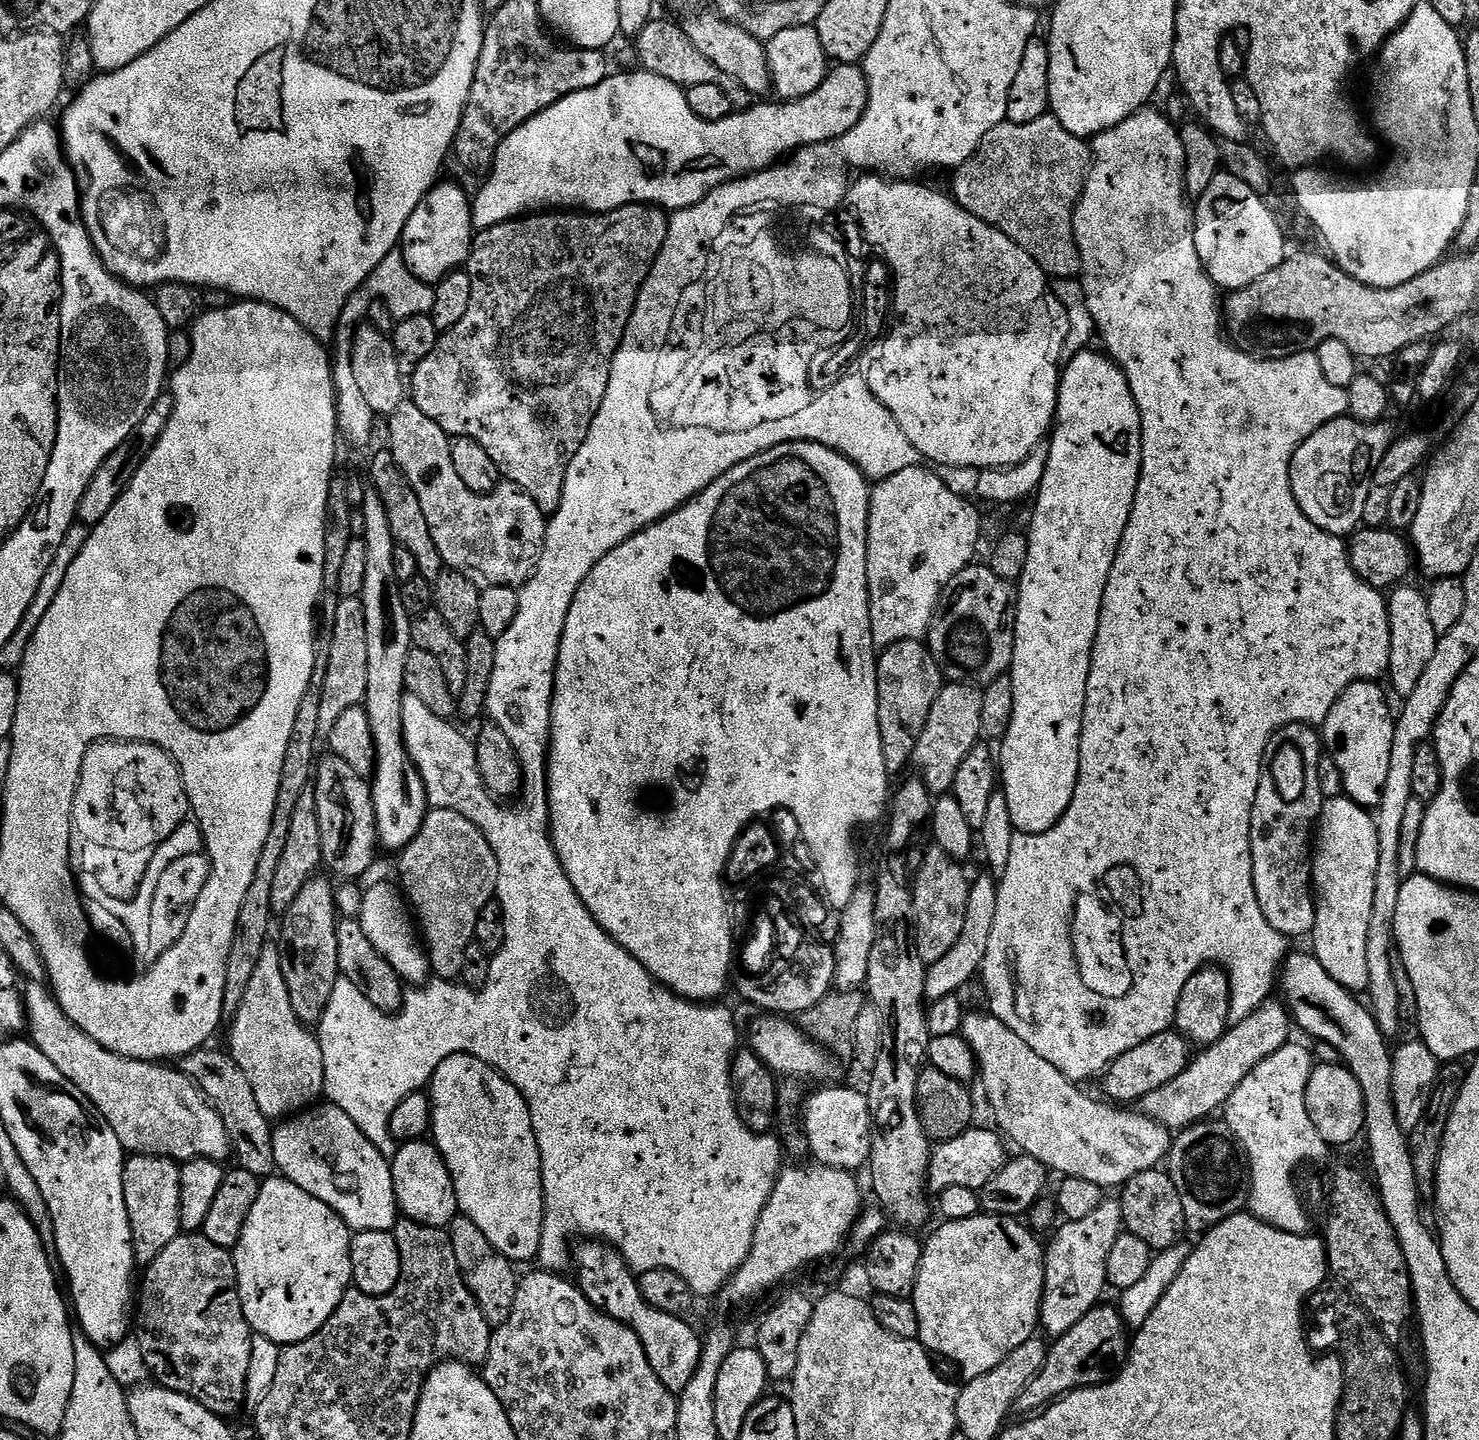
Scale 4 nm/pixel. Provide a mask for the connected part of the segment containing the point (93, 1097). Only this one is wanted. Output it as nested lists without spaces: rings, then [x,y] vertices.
[[[25,983],[22,999],[26,1032],[32,1044],[38,1046],[50,1062],[54,1062],[62,1078],[82,1090],[110,1130],[118,1134],[118,1142],[125,1153],[165,1156],[167,1160],[177,1162],[224,1162],[229,1159],[228,1131],[220,1115],[190,1077],[175,1067],[160,1062],[131,1060],[98,1046],[94,1038],[87,1036],[66,1015],[43,983]]]

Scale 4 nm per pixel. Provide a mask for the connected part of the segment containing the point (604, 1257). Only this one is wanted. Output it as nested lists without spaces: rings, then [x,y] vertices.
[[[584,1238],[580,1244],[571,1249],[570,1264],[576,1267],[575,1283],[580,1293],[588,1299],[600,1312],[608,1312],[618,1322],[622,1322],[640,1339],[642,1350],[654,1370],[658,1374],[658,1382],[668,1392],[679,1394],[686,1390],[687,1383],[698,1368],[702,1336],[695,1332],[687,1323],[687,1319],[662,1314],[662,1310],[654,1310],[642,1298],[640,1281],[634,1275],[628,1263],[622,1259],[619,1252],[610,1244],[605,1244],[595,1238]]]

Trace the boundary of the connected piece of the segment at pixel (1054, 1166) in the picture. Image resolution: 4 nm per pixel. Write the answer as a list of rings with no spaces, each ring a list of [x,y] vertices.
[[[969,1011],[962,1021],[962,1035],[966,1043],[972,1048],[972,1052],[976,1056],[976,1067],[978,1069],[979,1083],[984,1083],[984,1092],[988,1095],[988,1104],[992,1107],[992,1112],[996,1115],[995,1127],[1001,1133],[1006,1134],[1009,1141],[1012,1140],[1017,1144],[1019,1151],[1026,1156],[1033,1156],[1035,1160],[1041,1160],[1045,1168],[1053,1173],[1061,1172],[1061,1177],[1067,1178],[1086,1178],[1086,1182],[1094,1182],[1099,1188],[1111,1190],[1111,1188],[1119,1189],[1130,1178],[1134,1178],[1134,1174],[1142,1174],[1143,1172],[1151,1172],[1157,1167],[1156,1164],[1165,1159],[1168,1149],[1172,1146],[1173,1137],[1170,1135],[1169,1129],[1163,1128],[1158,1122],[1154,1122],[1149,1116],[1141,1114],[1136,1110],[1121,1110],[1119,1107],[1113,1106],[1111,1103],[1103,1102],[1099,1104],[1096,1100],[1091,1100],[1084,1092],[1079,1092],[1077,1085],[1073,1081],[1067,1080],[1062,1074],[1062,1070],[1058,1070],[1054,1066],[1050,1066],[1050,1062],[1046,1062],[1046,1058],[1038,1058],[1037,1052],[1030,1050],[1030,1046],[1026,1046],[1026,1042],[1022,1042],[1022,1038],[1018,1038],[1018,1034],[1014,1034],[1014,1030],[1007,1028],[1002,1021],[991,1014],[979,1016],[978,1013]]]

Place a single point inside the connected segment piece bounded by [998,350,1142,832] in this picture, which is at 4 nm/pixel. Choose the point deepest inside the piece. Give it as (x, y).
(1086, 497)

